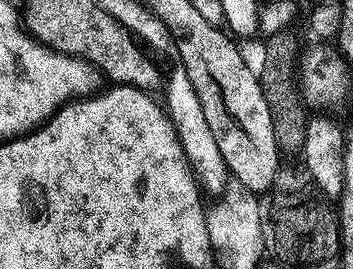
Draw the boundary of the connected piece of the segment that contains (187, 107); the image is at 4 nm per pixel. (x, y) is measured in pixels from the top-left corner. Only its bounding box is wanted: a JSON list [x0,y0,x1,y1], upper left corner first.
[162,62,230,196]

